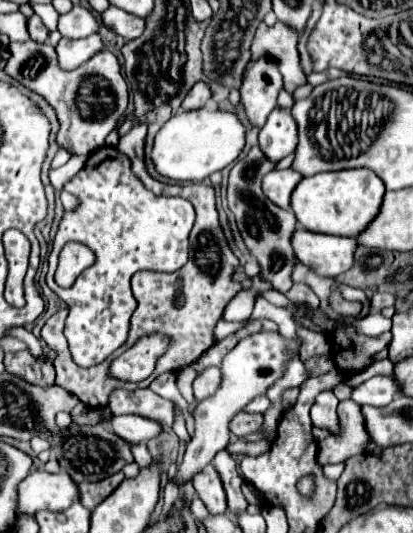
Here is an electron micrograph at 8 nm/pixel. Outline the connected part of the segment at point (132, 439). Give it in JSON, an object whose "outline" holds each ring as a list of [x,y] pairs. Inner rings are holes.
{"outline":[[[115,416],[111,430],[127,444],[137,444],[157,436],[161,432],[161,424],[155,420],[145,420],[141,416]]]}

